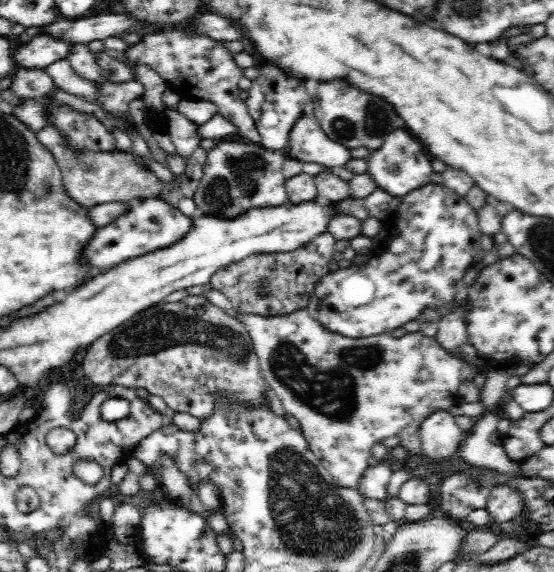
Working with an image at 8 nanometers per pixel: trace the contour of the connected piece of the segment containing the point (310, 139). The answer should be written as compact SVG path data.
M308 109L304 115L300 115L290 131L290 143L288 143L288 155L292 153L298 161L306 163L320 163L324 167L336 167L346 165L350 155L348 149L330 141L324 133L324 129L318 125L316 117Z

